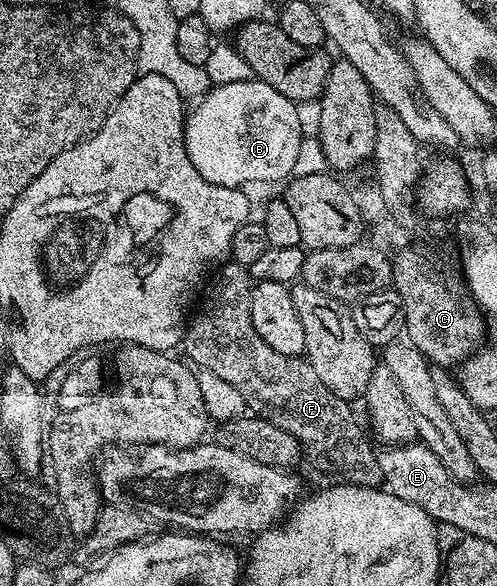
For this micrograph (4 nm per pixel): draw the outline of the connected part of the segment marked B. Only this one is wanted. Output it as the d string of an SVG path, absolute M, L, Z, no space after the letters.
M253 77L246 81L234 81L230 85L213 86L195 105L197 107L193 111L191 108L187 112L184 134L190 161L196 164L198 173L206 181L219 187L244 189L249 186L247 183L276 183L292 175L302 138L301 108L282 97L278 89L270 89L270 85Z

